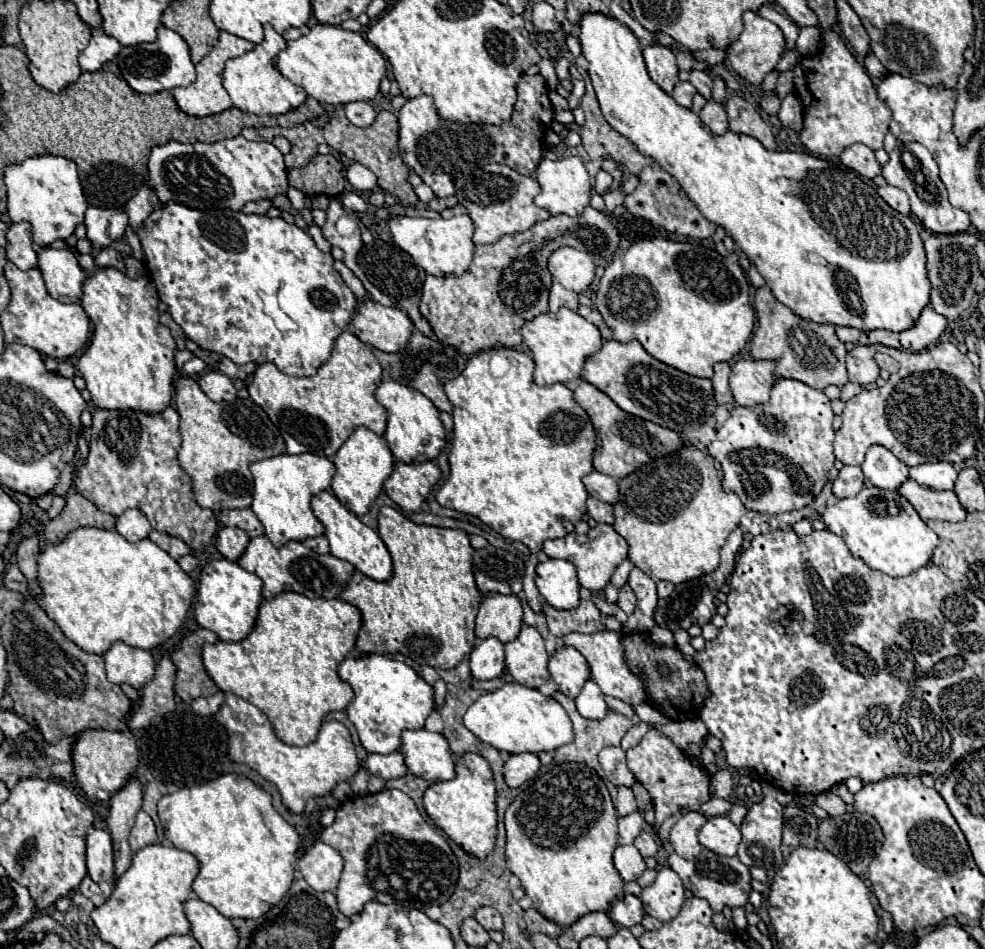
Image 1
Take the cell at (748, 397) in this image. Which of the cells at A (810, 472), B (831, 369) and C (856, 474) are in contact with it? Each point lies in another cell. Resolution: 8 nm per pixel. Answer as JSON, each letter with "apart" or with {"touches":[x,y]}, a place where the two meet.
{"A":{"touches":[759,403]},"B":{"touches":[767,358]},"C":"apart"}

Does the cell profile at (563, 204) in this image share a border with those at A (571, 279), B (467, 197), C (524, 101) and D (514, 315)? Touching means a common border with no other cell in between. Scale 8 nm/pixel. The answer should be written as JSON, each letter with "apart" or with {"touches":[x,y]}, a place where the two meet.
{"A":"apart","B":{"touches":[537,195]},"C":{"touches":[537,167]},"D":{"touches":[571,215]}}

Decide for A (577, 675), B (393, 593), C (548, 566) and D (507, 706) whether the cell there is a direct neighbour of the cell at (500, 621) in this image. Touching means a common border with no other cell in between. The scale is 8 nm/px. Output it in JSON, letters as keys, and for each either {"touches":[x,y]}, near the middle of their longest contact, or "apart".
{"A":"apart","B":{"touches":[475,617]},"C":"apart","D":"apart"}

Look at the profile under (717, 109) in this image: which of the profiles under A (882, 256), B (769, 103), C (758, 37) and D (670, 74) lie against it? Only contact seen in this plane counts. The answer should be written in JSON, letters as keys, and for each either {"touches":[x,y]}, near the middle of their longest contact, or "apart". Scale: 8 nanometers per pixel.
{"A":{"touches":[709,128]},"B":"apart","C":"apart","D":"apart"}

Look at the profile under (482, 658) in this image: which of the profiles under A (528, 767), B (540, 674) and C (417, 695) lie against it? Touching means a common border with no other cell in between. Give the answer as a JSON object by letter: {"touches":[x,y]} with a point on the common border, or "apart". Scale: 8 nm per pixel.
{"A":"apart","B":{"touches":[504,656]},"C":"apart"}

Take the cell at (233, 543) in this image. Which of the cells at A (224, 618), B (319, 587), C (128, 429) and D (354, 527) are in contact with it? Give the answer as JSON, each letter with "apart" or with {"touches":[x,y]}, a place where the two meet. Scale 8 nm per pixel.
{"A":{"touches":[228,559]},"B":{"touches":[244,551]},"C":{"touches":[216,534]},"D":"apart"}

